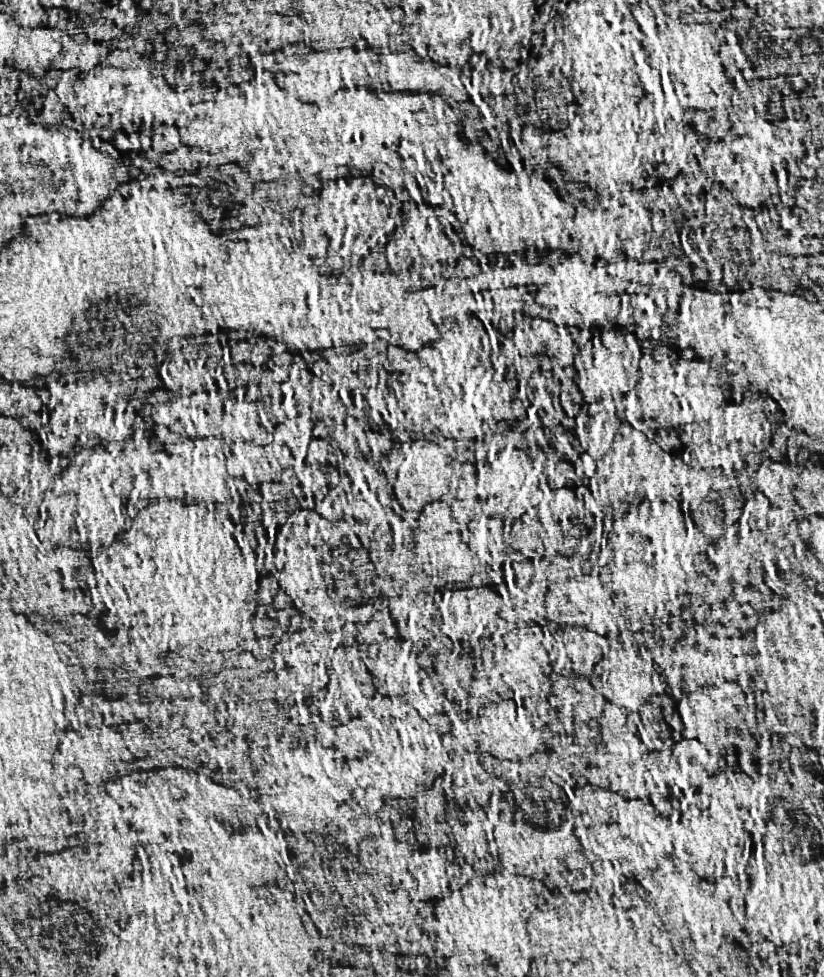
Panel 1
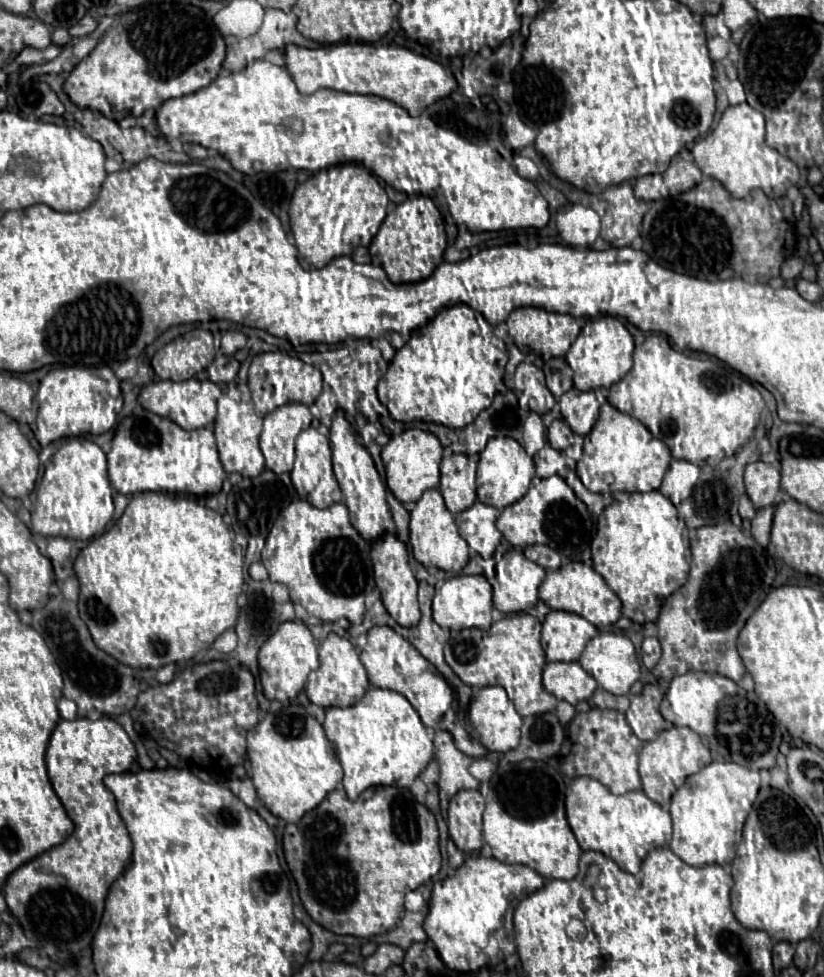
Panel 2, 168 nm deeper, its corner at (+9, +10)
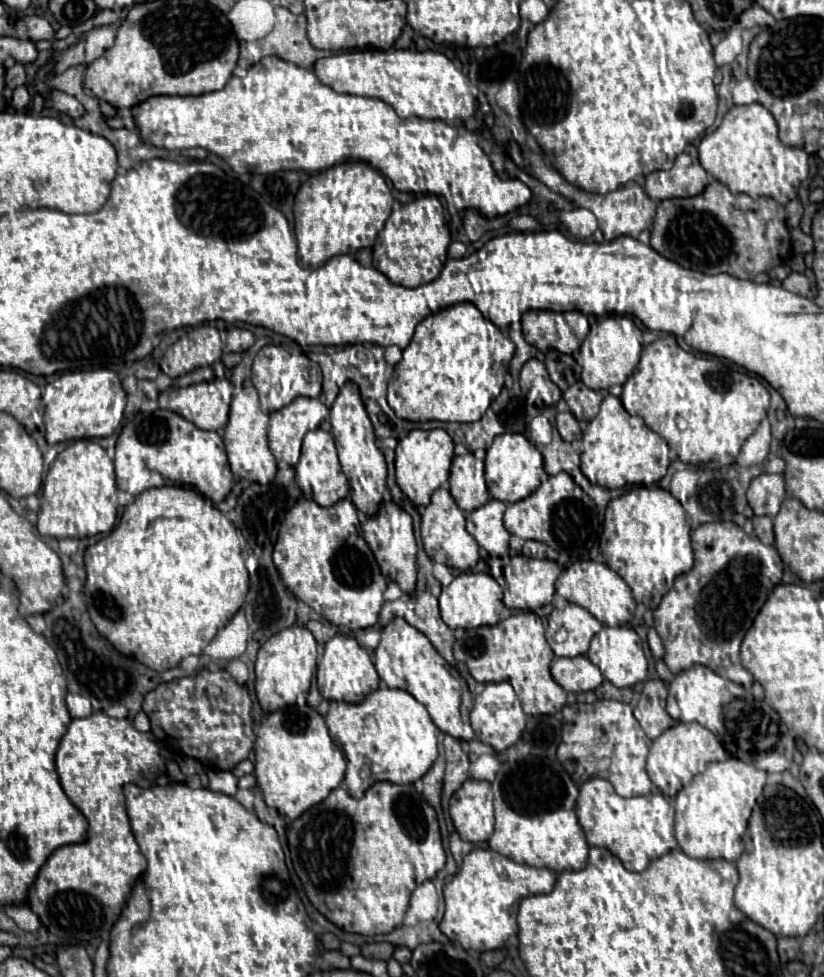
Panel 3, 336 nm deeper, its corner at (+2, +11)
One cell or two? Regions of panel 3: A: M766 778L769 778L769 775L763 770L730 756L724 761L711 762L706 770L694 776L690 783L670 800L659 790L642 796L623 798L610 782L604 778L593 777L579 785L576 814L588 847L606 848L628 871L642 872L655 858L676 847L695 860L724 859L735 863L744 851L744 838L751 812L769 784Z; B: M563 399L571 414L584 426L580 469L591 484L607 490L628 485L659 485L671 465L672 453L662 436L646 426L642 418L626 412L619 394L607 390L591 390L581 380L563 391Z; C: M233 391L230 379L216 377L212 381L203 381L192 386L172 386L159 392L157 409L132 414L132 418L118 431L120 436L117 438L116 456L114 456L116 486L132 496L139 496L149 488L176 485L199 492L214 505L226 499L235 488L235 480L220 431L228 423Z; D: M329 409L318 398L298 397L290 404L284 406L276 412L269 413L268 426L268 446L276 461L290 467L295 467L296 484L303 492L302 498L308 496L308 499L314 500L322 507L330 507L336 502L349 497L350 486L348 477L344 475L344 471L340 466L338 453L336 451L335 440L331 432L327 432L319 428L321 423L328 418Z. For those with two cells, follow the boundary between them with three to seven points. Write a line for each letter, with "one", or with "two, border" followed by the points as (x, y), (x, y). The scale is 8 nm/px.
A: two, border (672, 800), (674, 811), (673, 828), (677, 846)
B: two, border (610, 391), (601, 402), (595, 416), (584, 424)
C: two, border (158, 407), (170, 409), (201, 429), (219, 432)
D: two, border (318, 427), (310, 429), (303, 436), (300, 454), (295, 467)

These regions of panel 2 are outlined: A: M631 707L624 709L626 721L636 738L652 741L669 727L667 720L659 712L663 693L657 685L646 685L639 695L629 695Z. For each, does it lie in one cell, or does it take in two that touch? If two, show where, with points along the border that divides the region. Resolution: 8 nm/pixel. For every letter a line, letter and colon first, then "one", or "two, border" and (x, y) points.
A: one

